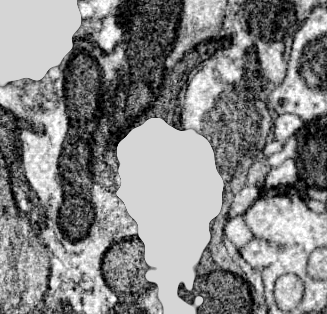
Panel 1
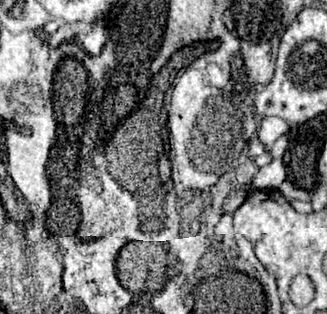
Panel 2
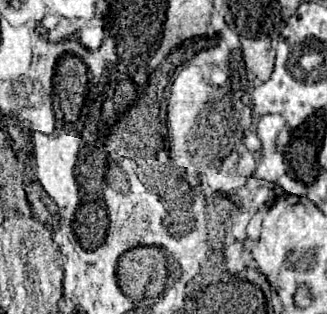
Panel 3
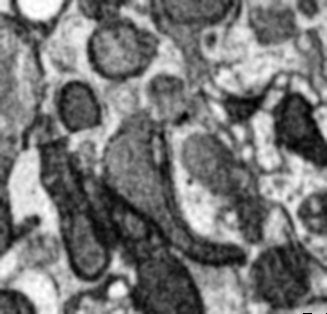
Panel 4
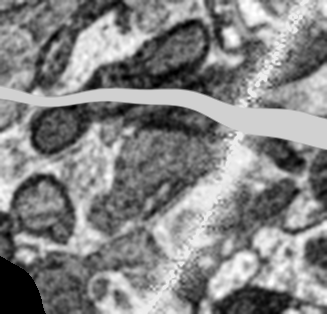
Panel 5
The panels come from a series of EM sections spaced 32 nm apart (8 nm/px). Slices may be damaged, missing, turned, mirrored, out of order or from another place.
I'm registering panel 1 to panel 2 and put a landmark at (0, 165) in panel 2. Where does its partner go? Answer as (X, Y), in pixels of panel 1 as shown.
(13, 164)

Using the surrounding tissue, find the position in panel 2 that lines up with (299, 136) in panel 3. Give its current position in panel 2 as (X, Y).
(300, 141)

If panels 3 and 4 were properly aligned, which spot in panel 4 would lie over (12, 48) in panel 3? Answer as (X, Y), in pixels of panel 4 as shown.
(38, 298)

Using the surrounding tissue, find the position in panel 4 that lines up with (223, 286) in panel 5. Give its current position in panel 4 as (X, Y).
(266, 129)

